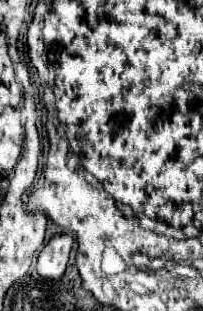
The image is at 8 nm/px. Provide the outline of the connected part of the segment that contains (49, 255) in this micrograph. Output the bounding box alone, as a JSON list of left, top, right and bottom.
[36,233,72,281]

